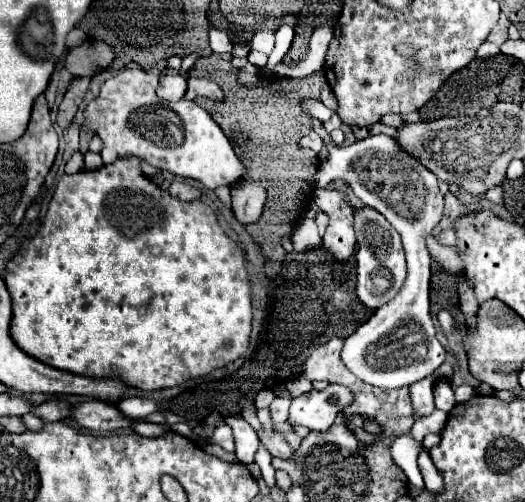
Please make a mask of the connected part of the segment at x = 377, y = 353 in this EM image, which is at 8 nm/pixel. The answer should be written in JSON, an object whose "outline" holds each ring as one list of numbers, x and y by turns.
{"outline":[[382,133,352,145,332,145,330,161,314,175,312,185,326,187,334,179,344,179,364,205,378,209,390,221,402,237,408,263,404,287,356,333,346,337,342,361,358,379,380,389,398,389,422,381,444,363,446,355,430,317,430,253,426,247,426,239,438,225,444,207,438,179,418,159,408,155,394,137]]}

